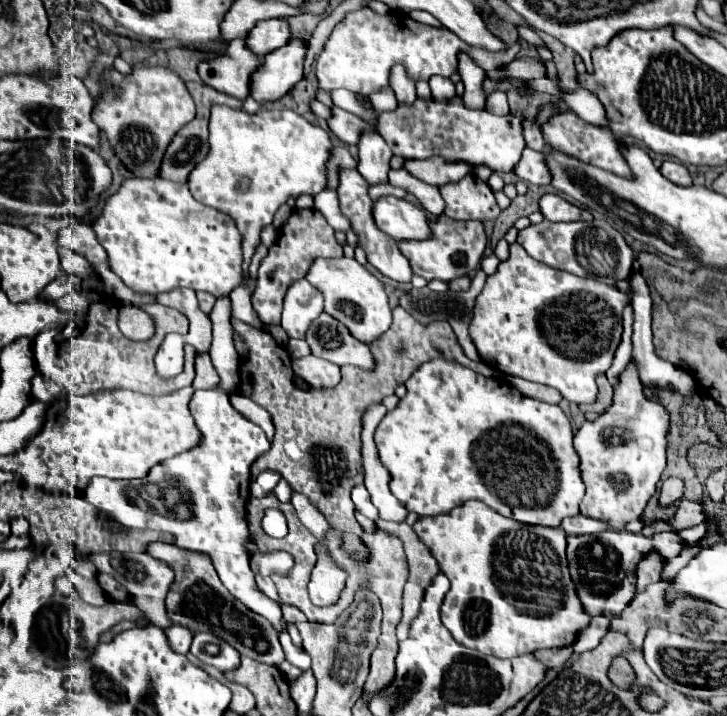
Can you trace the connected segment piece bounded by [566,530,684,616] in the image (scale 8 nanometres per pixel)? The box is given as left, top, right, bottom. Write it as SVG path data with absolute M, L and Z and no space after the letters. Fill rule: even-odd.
M606 530L600 534L584 534L568 538L568 564L574 582L578 584L578 596L590 616L618 616L636 594L636 566L638 562L656 550L664 558L680 554L684 542L676 532L660 532L650 538L628 530Z

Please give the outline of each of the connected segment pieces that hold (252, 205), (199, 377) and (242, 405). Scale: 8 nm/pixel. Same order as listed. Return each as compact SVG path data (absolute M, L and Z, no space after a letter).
M214 106L208 130L208 156L190 172L188 188L198 202L228 214L236 222L244 236L244 270L248 270L260 232L272 224L276 210L288 198L298 198L300 194L314 196L326 188L326 164L332 142L324 128L292 110L246 114L244 110Z
M198 354L196 356L196 378L194 378L194 388L216 388L218 386L218 372L212 366L212 360L208 354Z
M234 394L234 404L232 404L232 406L234 406L242 416L246 416L246 418L252 420L254 424L258 424L258 426L264 430L270 442L273 440L275 428L274 424L272 424L272 418L270 418L270 414L268 414L260 404L256 404L254 400L250 400L250 398L242 396L242 394Z

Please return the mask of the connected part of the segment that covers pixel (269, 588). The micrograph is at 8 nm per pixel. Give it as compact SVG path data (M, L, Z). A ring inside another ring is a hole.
M256 575L255 577L258 587L268 596L272 597L278 605L281 605L280 599L278 598L278 593L274 583L270 577L261 577Z

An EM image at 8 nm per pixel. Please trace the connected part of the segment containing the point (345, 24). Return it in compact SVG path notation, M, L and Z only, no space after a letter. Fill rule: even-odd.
M360 8L348 12L346 18L336 24L316 60L316 78L322 90L346 88L370 96L372 92L378 92L378 88L388 86L390 68L394 64L404 64L412 80L430 80L434 74L452 78L458 70L456 62L462 48L468 48L468 44L462 44L462 40L446 28L432 28L414 22L408 14L388 12L380 16L368 8Z

